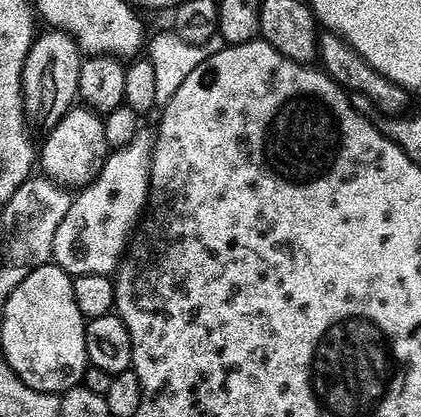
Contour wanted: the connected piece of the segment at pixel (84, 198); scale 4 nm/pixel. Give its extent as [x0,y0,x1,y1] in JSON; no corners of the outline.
[53,130,154,277]

